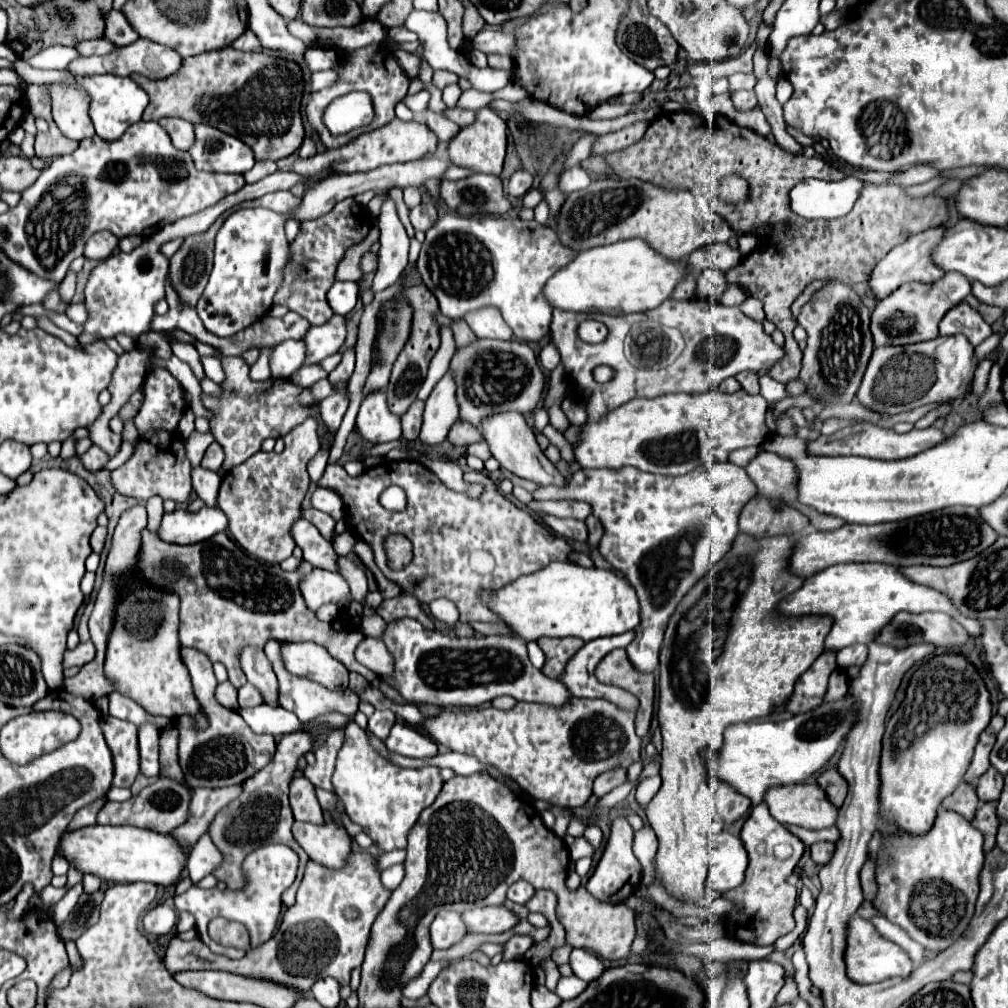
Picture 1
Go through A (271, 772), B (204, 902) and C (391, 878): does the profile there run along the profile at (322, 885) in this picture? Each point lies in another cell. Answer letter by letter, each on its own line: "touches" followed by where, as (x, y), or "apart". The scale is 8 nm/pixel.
A: touches (299, 884)
B: touches (220, 954)
C: touches (382, 883)

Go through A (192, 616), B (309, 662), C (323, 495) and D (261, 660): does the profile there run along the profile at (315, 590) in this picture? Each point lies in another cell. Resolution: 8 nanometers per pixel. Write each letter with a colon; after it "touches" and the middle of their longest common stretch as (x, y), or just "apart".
A: touches (302, 593)
B: apart
C: apart
D: apart

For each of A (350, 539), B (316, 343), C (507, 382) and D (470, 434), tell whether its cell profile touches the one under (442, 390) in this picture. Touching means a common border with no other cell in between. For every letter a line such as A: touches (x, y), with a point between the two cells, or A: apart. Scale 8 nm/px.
A: apart
B: apart
C: touches (456, 391)
D: touches (451, 426)

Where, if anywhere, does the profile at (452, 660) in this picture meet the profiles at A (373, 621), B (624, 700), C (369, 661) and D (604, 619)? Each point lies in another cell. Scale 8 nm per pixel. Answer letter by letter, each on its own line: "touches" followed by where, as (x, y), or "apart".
A: touches (384, 631)
B: touches (566, 687)
C: touches (393, 659)
D: touches (521, 637)

